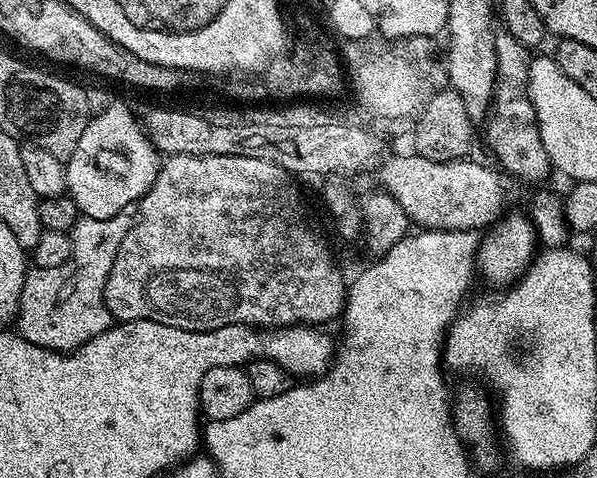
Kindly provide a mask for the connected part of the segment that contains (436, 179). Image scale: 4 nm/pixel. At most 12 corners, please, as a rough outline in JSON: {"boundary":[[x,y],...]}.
{"boundary":[[388,155],[380,185],[412,225],[486,229],[513,180],[475,158]]}

